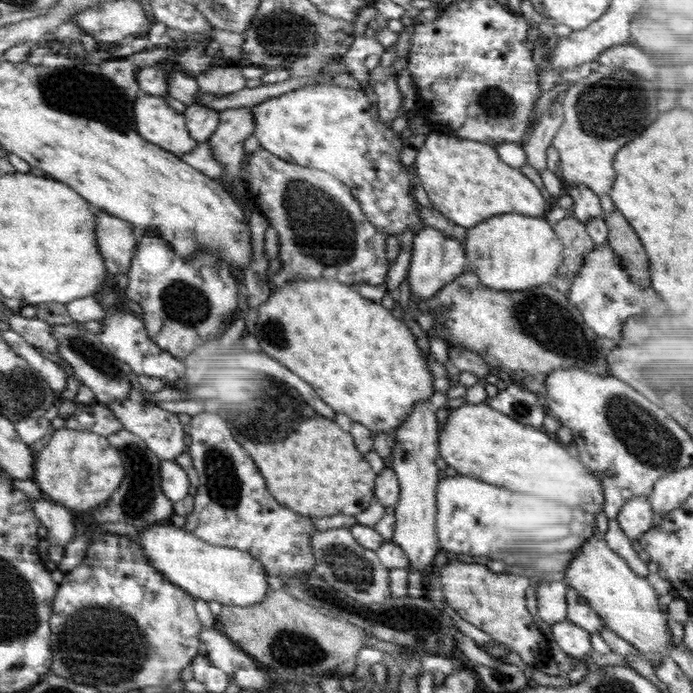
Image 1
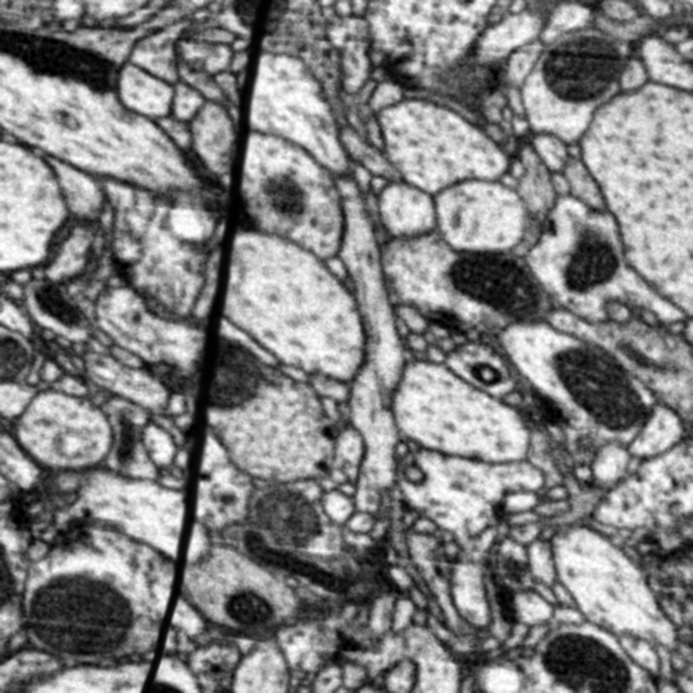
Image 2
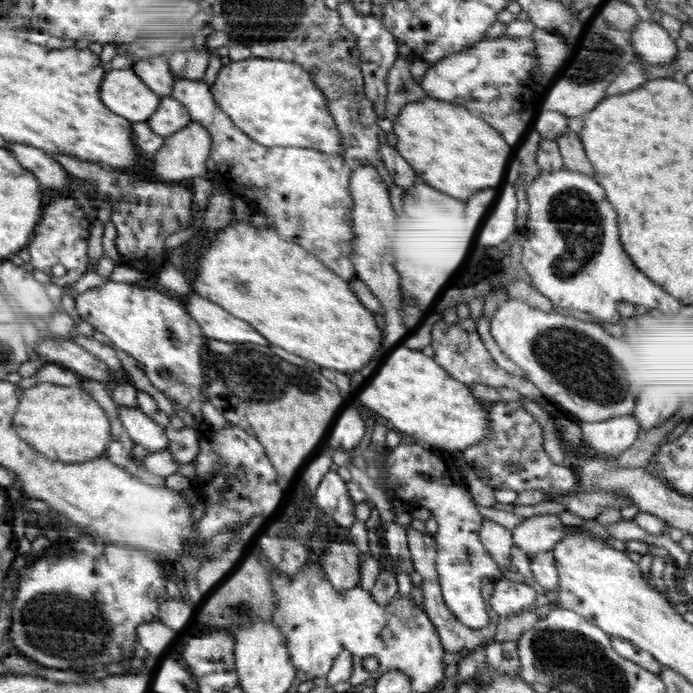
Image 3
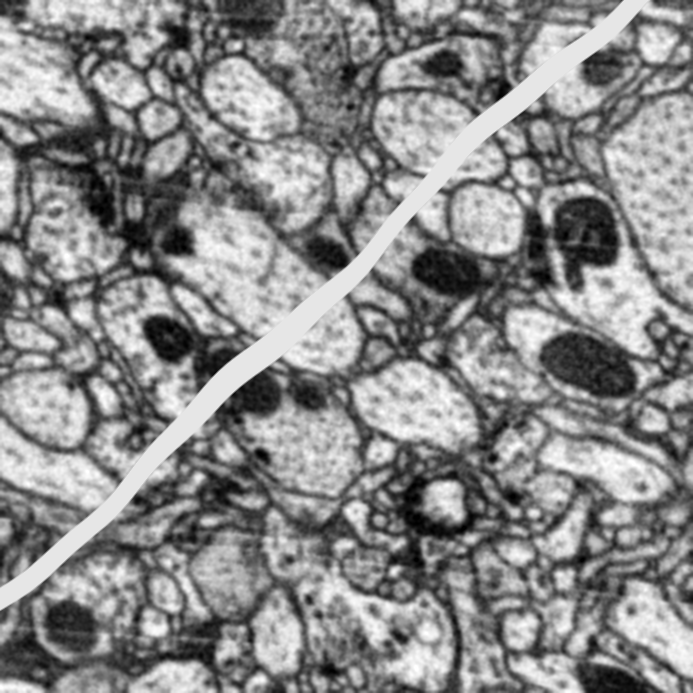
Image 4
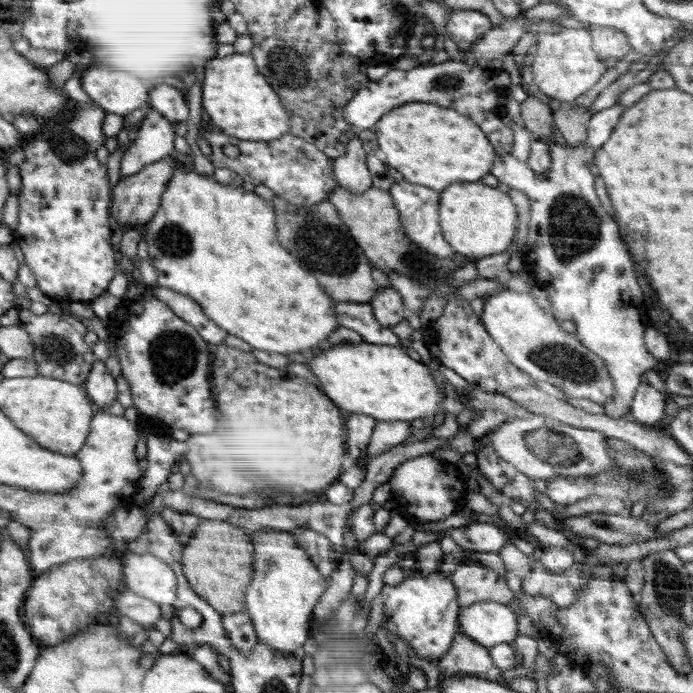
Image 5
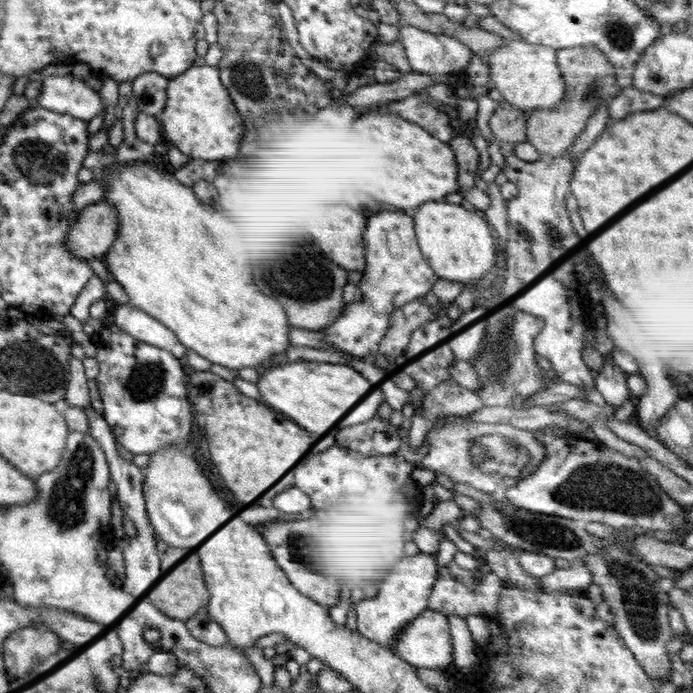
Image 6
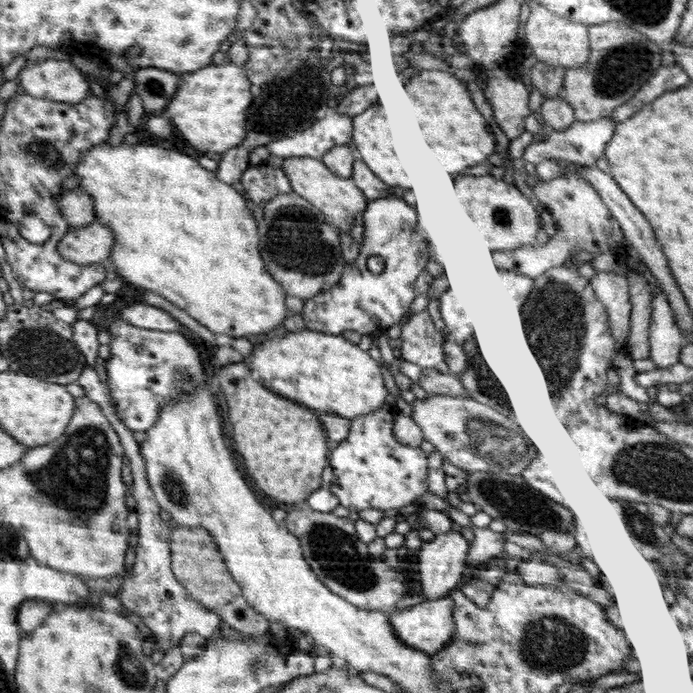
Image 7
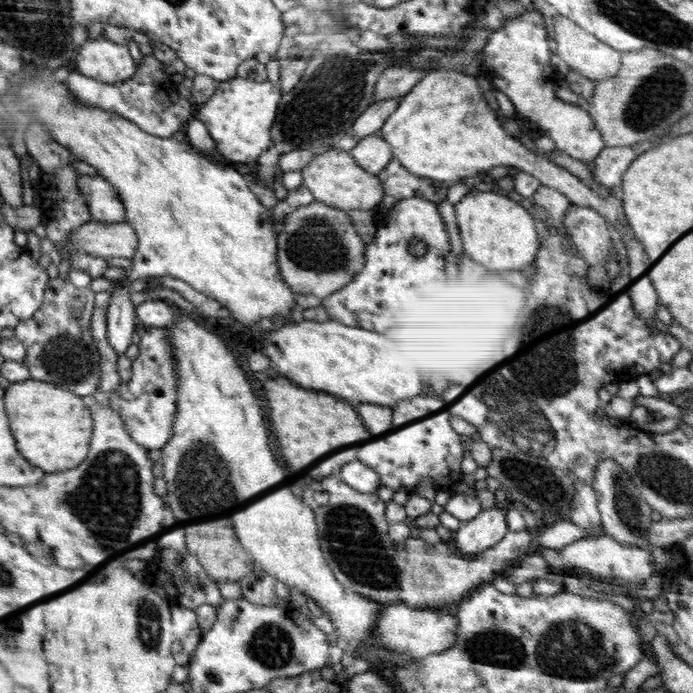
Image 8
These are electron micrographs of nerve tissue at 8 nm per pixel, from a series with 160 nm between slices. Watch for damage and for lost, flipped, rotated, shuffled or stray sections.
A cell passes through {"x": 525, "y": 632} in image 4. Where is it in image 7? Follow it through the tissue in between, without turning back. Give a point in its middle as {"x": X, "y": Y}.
{"x": 432, "y": 626}

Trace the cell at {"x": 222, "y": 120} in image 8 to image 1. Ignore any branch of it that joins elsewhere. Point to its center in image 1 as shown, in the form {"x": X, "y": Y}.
{"x": 333, "y": 128}

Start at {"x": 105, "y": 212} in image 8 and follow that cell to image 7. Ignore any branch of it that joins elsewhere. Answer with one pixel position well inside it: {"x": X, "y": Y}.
{"x": 77, "y": 208}

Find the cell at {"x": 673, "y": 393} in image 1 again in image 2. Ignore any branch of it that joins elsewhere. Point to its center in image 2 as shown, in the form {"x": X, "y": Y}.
{"x": 666, "y": 362}

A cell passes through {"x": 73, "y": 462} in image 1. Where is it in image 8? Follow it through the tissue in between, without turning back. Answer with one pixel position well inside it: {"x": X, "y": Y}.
{"x": 54, "y": 431}

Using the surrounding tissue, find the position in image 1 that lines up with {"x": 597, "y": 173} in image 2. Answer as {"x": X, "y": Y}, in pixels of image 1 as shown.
{"x": 628, "y": 205}

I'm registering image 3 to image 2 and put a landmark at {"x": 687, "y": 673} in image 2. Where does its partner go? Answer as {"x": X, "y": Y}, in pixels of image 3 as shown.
{"x": 677, "y": 667}

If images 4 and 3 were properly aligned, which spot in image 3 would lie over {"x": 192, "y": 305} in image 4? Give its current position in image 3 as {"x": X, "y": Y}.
{"x": 199, "y": 311}

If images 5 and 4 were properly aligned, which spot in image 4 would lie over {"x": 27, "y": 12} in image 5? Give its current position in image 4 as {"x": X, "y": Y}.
{"x": 29, "y": 4}

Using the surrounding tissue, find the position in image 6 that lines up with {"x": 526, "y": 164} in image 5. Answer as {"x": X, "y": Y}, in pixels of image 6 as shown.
{"x": 500, "y": 185}

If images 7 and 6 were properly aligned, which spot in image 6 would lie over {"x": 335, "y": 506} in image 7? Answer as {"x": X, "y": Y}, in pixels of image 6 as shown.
{"x": 309, "y": 507}

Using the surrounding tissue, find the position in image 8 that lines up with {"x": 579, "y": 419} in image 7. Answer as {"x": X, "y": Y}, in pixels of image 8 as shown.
{"x": 583, "y": 421}

